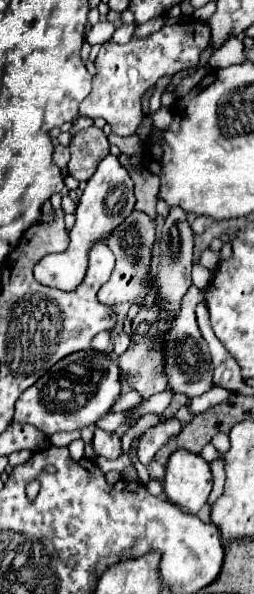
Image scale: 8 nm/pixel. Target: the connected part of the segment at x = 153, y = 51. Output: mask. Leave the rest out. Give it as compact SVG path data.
M182 18L172 26L150 34L148 38L132 38L130 44L104 44L96 56L98 74L92 78L92 92L82 100L80 114L90 118L104 118L116 136L130 136L136 132L142 120L140 100L142 94L156 86L158 78L174 76L182 70L198 66L200 54L210 48L212 32L208 24L196 18Z

